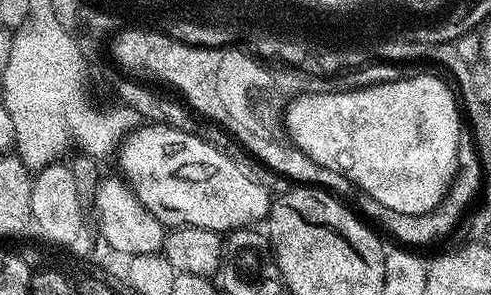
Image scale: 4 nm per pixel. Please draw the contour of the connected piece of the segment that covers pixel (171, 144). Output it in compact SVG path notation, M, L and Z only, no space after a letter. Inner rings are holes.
M144 124L139 129L131 131L120 142L120 170L123 181L131 186L138 200L165 227L197 226L217 232L231 232L243 230L256 224L256 221L267 219L270 195L262 184L258 184L230 156L218 152L206 140L200 138L199 133L180 130L174 124L160 124L164 126L149 126Z

